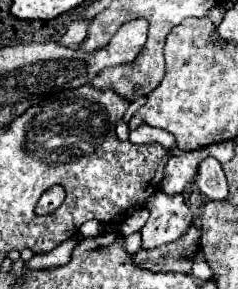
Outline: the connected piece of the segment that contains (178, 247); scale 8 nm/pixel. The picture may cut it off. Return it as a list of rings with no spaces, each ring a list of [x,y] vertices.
[[[191,226],[187,234],[175,242],[169,242],[153,250],[139,250],[135,254],[135,262],[149,270],[191,272],[193,256],[197,252],[197,242],[199,242],[199,232],[195,226]]]

